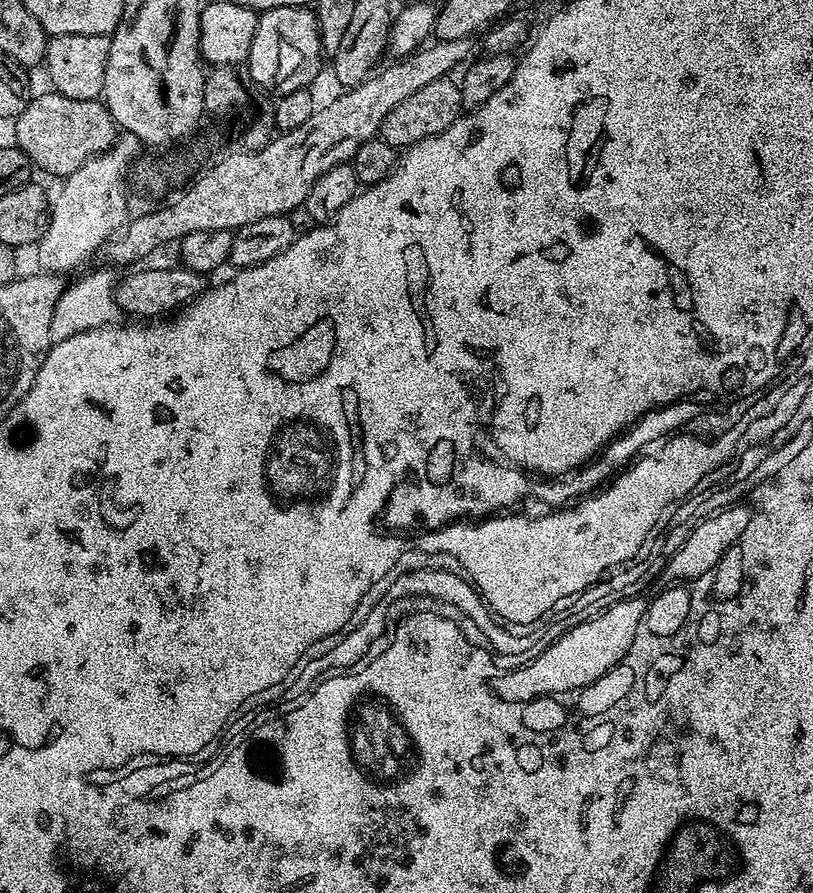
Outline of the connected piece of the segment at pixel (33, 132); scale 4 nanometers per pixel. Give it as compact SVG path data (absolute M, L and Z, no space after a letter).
M48 90L45 96L33 95L32 101L14 121L15 147L21 148L33 169L63 178L74 174L92 156L109 152L116 143L118 129L110 110L100 100L66 98L62 93Z

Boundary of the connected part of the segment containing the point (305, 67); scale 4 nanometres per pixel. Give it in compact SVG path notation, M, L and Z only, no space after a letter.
M278 6L263 9L259 18L258 30L254 30L254 42L250 42L246 61L253 82L265 93L276 92L277 97L312 86L320 72L320 60L325 59L315 11L308 6Z

